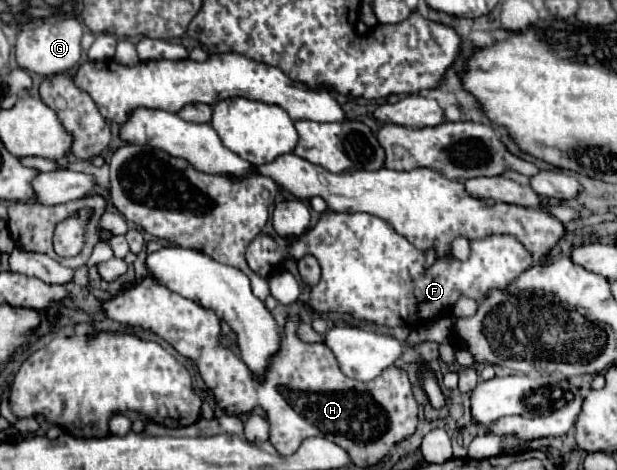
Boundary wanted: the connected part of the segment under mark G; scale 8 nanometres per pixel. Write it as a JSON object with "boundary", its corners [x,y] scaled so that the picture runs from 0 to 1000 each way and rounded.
{"boundary":[[[107,38],[100,47],[91,51],[68,51],[58,64],[45,64],[45,68],[32,68],[29,85],[26,85],[26,128],[29,140],[68,162],[88,162],[88,157],[100,157],[113,145],[120,145],[130,132],[133,119],[133,85],[136,60],[123,38]]]}

